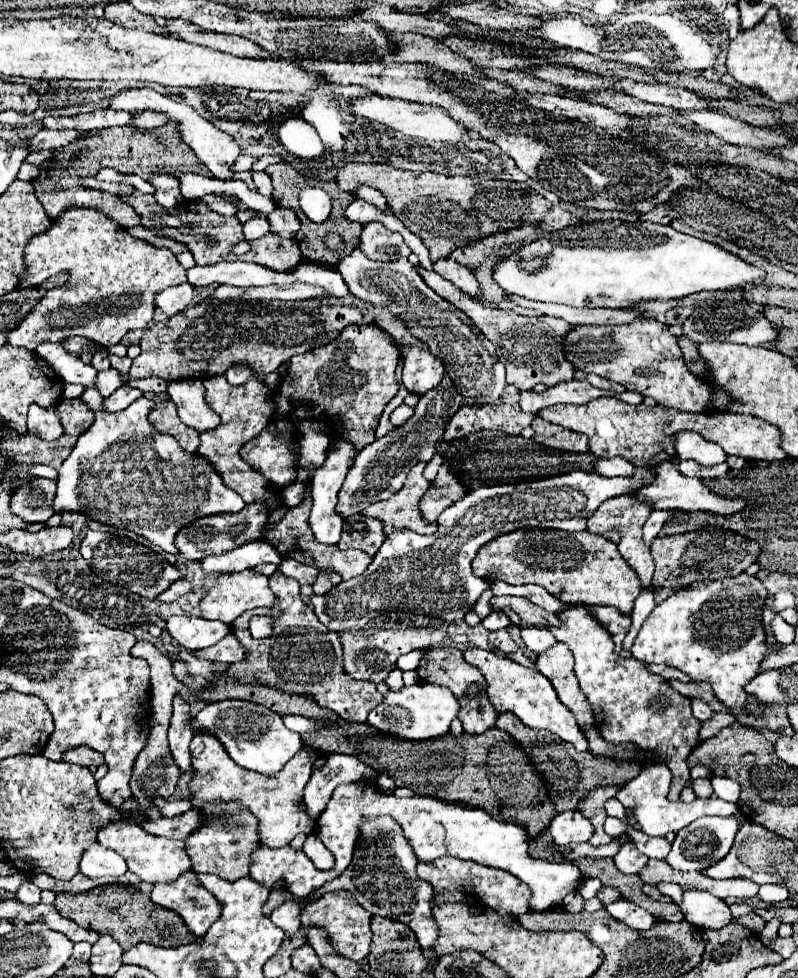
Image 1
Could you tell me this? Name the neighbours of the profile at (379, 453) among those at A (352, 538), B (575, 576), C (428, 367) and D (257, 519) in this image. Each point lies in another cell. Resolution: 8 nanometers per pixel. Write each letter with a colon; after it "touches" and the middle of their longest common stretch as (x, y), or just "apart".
A: touches (353, 514)
B: apart
C: touches (430, 389)
D: apart

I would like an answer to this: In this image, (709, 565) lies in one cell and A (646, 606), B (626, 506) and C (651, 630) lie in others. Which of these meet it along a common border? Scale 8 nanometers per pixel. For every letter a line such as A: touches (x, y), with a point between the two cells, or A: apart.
A: touches (653, 595)
B: touches (654, 566)
C: touches (697, 582)

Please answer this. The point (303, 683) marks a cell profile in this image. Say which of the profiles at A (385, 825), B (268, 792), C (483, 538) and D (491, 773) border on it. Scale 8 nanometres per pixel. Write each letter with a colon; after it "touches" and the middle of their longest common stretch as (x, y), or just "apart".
A: apart
B: apart
C: touches (324, 624)
D: touches (290, 693)

